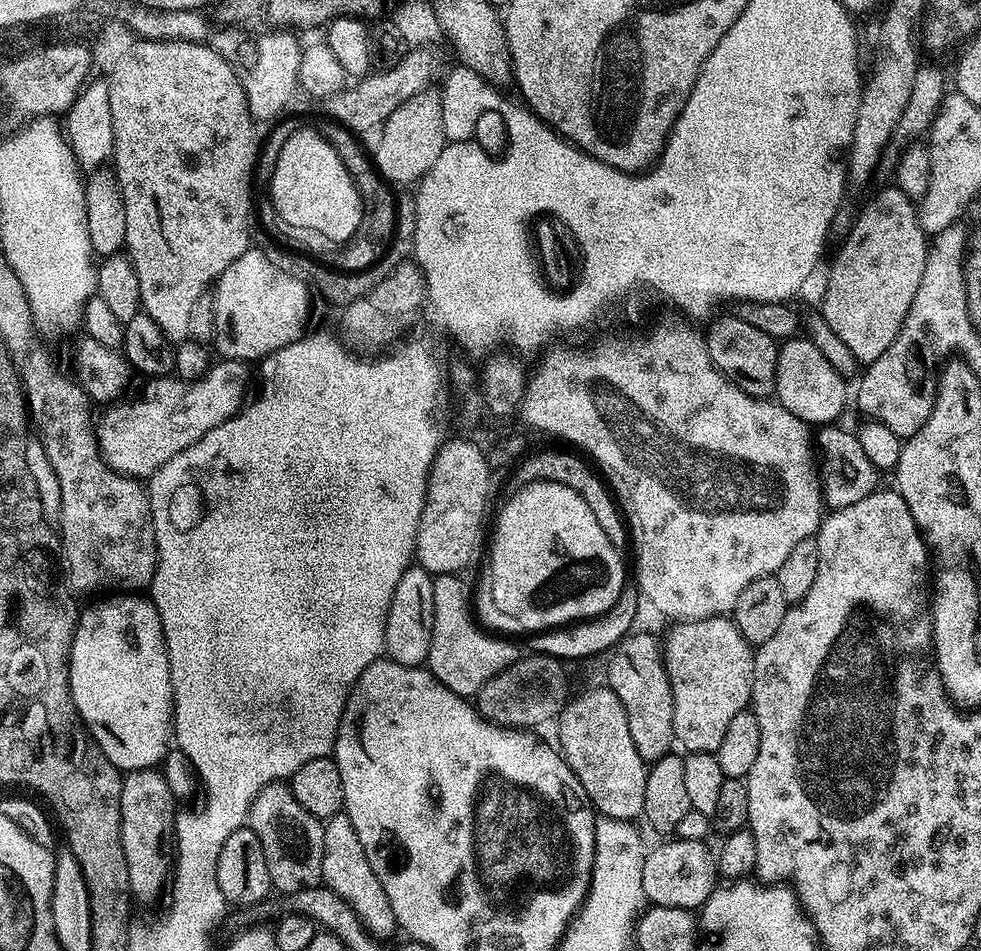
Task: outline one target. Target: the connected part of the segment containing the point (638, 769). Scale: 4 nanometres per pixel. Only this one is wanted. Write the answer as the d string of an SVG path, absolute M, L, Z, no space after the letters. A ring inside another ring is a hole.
M601 686L581 696L573 695L558 717L559 724L559 751L578 782L582 782L582 790L586 790L593 809L605 820L639 821L644 815L649 765L638 754L634 738L630 738L626 706L622 706L618 694Z

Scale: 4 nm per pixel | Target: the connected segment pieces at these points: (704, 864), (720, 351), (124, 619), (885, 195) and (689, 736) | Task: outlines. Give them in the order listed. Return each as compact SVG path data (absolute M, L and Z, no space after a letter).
M668 838L665 844L647 849L642 866L642 890L645 901L652 906L699 910L718 887L718 860L702 840Z
M743 315L724 316L721 320L715 320L707 325L709 328L706 328L706 343L716 369L746 394L761 398L771 397L776 390L777 341L770 334L758 330L758 326L750 326L750 322L746 322Z
M112 594L79 613L68 659L72 701L96 744L121 770L155 768L163 761L174 736L172 726L172 683L158 610L144 594Z
M895 186L884 188L864 209L860 217L852 224L840 253L832 260L832 269L828 272L828 285L824 288L824 301L818 308L819 315L826 318L830 330L842 338L847 349L858 358L861 366L867 366L877 360L890 347L890 342L898 338L898 330L910 314L910 302L918 294L918 282L922 282L922 270L926 268L930 240L918 219L917 205L902 190Z
M727 615L676 622L671 627L668 637L662 640L662 655L672 687L672 731L685 753L715 754L734 714L745 711L752 699L753 645L742 638L736 623Z

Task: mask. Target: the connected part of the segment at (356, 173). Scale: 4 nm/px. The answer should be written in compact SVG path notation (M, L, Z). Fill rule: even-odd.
M332 122L329 125L329 128L326 129L326 135L331 140L338 158L342 158L342 166L346 166L346 170L358 190L360 209L362 210L362 218L358 222L358 230L341 247L344 249L341 250L335 267L344 274L364 272L372 265L377 264L392 246L396 235L396 201L398 196L395 191L391 192L393 189L390 187L389 181L385 180L380 175L380 171L376 169L373 157L369 153L367 156L364 153L363 146L356 141L359 140L357 133L344 127L343 124Z

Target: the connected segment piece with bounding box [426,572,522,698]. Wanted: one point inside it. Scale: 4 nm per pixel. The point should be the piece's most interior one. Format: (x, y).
(462, 657)

